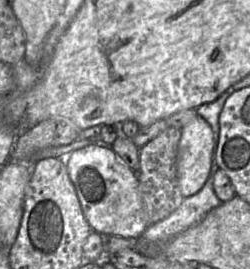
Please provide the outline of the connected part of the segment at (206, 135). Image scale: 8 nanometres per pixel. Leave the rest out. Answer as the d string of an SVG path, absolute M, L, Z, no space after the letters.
M197 116L181 129L178 146L178 181L184 198L197 194L207 182L214 162L214 133L210 124Z

